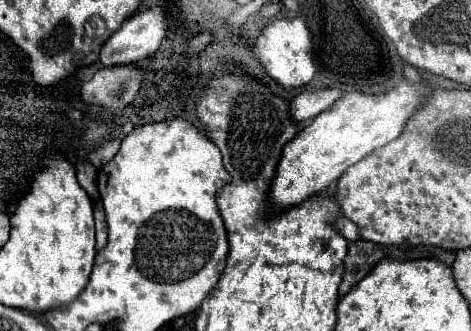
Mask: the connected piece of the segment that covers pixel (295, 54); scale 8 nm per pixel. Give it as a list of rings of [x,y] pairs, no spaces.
[[[276,18],[258,34],[258,38],[254,40],[252,52],[254,52],[254,58],[260,62],[260,66],[264,68],[266,76],[270,76],[274,82],[278,82],[284,90],[300,88],[314,80],[317,65],[314,62],[312,38],[310,38],[304,18],[292,18],[292,20]]]

